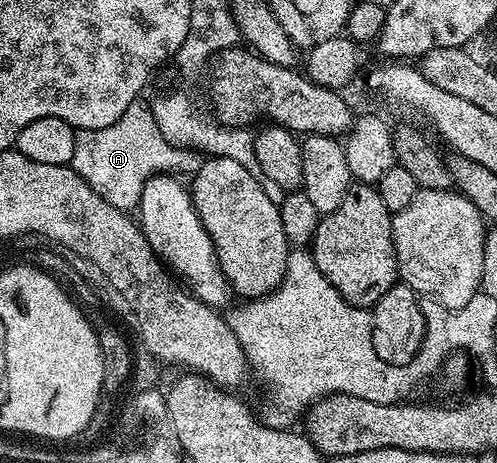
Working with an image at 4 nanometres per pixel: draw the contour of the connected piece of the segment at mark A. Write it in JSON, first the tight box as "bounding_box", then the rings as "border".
{"bounding_box":[71,98,206,210],"border":[[[138,98],[127,106],[127,110],[123,110],[123,118],[119,118],[119,122],[111,122],[111,126],[103,126],[99,130],[76,129],[71,167],[85,179],[91,190],[95,190],[95,194],[99,194],[99,198],[111,202],[111,206],[116,208],[133,210],[141,203],[143,186],[153,176],[180,174],[191,178],[203,170],[206,159],[203,152],[176,148],[167,142],[155,124],[150,101]]]}

